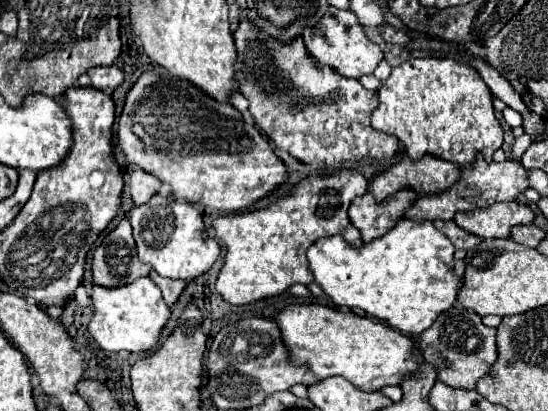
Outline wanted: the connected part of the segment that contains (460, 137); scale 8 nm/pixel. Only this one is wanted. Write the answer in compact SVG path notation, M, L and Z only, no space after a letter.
M432 57L408 59L400 67L392 69L392 75L378 89L378 99L380 105L372 113L372 127L396 137L412 161L424 155L432 155L456 165L474 165L478 153L482 153L486 161L492 161L492 153L502 147L502 127L494 115L492 93L476 69L468 63Z

